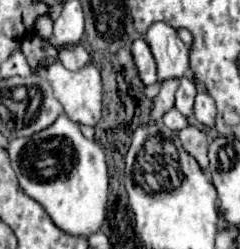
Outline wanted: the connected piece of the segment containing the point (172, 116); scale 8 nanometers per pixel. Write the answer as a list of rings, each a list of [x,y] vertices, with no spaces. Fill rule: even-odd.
[[[171,108],[171,110],[163,116],[163,124],[165,124],[169,130],[179,132],[181,128],[187,128],[187,126],[189,126],[189,120],[187,120],[187,116],[183,116],[177,108]]]

